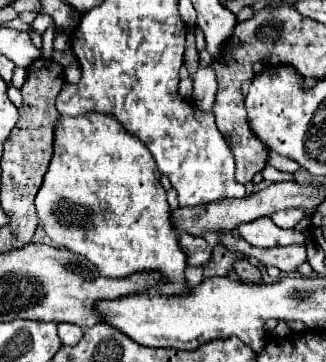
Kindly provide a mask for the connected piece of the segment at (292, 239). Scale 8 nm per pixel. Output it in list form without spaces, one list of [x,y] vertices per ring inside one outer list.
[[[271,217],[267,219],[255,219],[255,223],[241,223],[237,227],[239,235],[255,245],[255,247],[279,247],[273,243],[283,243],[283,245],[307,245],[309,237],[303,231],[295,231],[295,229],[279,229]]]

